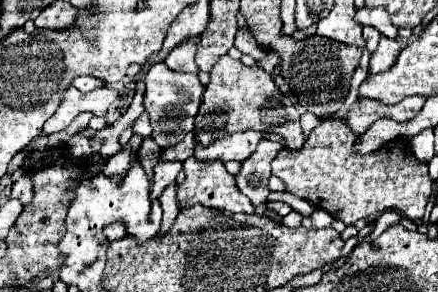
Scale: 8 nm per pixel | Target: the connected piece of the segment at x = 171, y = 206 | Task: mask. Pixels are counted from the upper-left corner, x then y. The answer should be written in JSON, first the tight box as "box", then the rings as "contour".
{"box":[159,183,179,235],"contour":[[[171,183],[171,185],[167,185],[167,187],[163,189],[163,193],[161,193],[161,197],[159,197],[159,203],[161,203],[161,207],[163,207],[163,223],[161,223],[159,235],[163,235],[163,233],[169,231],[169,227],[173,225],[173,221],[175,221],[175,217],[177,217],[177,213],[179,213],[177,185],[175,185],[175,183]]]}

